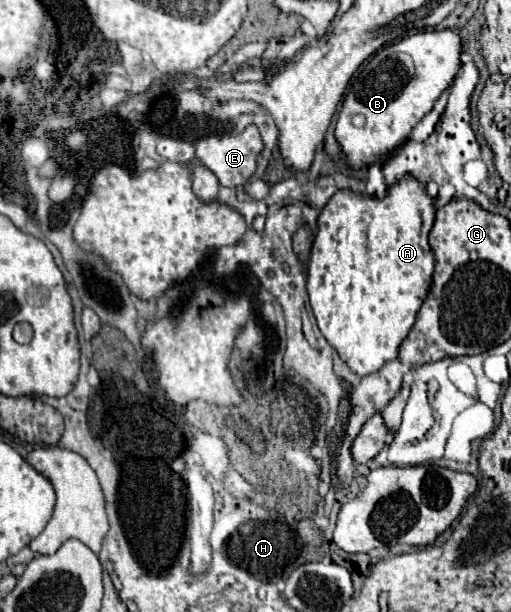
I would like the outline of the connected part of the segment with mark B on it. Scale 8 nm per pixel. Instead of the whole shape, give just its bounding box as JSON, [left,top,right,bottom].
[336,29,464,169]

